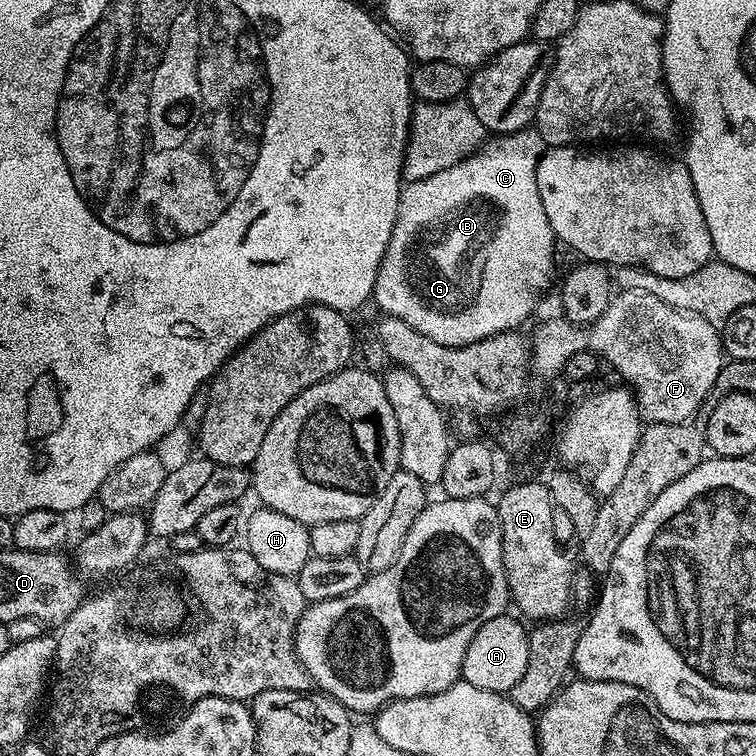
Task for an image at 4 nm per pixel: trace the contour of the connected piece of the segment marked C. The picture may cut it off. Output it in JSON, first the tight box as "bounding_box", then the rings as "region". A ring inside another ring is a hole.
{"bounding_box":[374,130,554,347],"region":[[[535,130],[514,132],[510,136],[496,134],[457,165],[439,170],[425,180],[405,183],[400,189],[396,219],[400,226],[394,226],[400,230],[400,240],[410,238],[412,231],[421,225],[433,227],[437,216],[442,216],[448,212],[448,208],[454,208],[472,196],[492,196],[493,200],[500,200],[500,204],[504,204],[504,224],[501,224],[502,234],[488,252],[479,303],[468,308],[468,312],[460,312],[460,316],[440,316],[440,312],[428,312],[424,304],[416,304],[416,296],[412,296],[412,292],[408,292],[408,284],[404,284],[404,248],[390,246],[386,248],[376,279],[374,304],[381,308],[380,312],[401,319],[407,326],[412,326],[414,330],[446,347],[465,347],[502,332],[502,322],[506,322],[502,316],[506,316],[504,306],[508,304],[506,298],[510,292],[510,272],[516,272],[516,264],[524,264],[526,252],[530,252],[530,248],[554,248],[552,227],[544,218],[542,194],[538,194],[536,177],[538,162],[545,148],[544,141]],[[500,282],[506,286],[500,288]]]}

